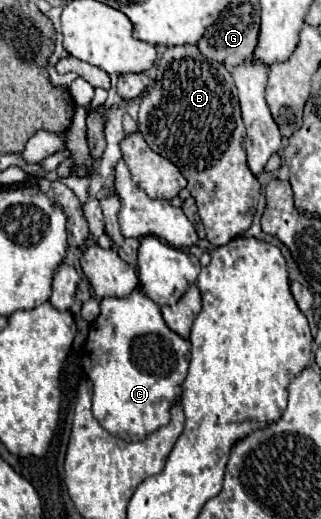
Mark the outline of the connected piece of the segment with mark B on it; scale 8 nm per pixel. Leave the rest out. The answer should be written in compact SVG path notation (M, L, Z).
M195 46L167 48L157 64L155 86L141 102L139 132L151 150L171 160L187 178L187 190L197 200L207 240L213 246L223 246L249 230L259 200L259 182L247 166L237 88L223 64L203 60Z

